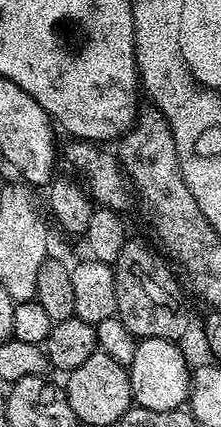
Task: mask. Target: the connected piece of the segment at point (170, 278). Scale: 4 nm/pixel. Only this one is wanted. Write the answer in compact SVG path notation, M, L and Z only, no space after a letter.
M129 238L125 246L121 246L121 254L117 254L114 262L115 285L117 286L117 306L115 311L119 321L139 340L151 338L163 338L171 341L182 341L182 336L186 334L187 327L191 324L191 316L187 313L187 308L183 305L183 292L179 289L179 284L175 281L173 273L167 269L167 264L150 248L147 244L135 238Z

